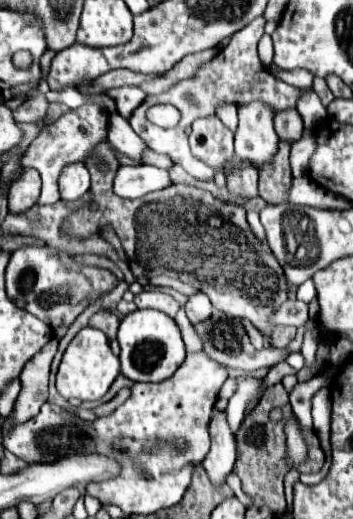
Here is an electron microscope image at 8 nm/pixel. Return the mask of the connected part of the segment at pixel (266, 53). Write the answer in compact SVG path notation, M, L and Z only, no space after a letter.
M264 34L258 42L258 54L260 54L260 60L262 64L268 68L272 64L272 38L268 34Z

